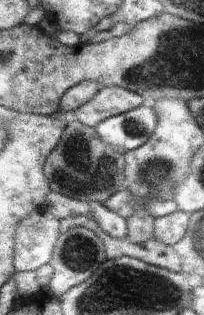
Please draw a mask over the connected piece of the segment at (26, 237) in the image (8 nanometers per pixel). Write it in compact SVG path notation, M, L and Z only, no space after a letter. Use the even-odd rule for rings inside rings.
M36 209L32 217L26 217L16 233L16 273L36 271L48 264L60 234L60 221L48 211Z

